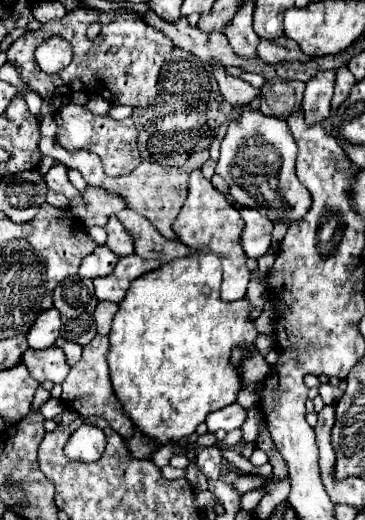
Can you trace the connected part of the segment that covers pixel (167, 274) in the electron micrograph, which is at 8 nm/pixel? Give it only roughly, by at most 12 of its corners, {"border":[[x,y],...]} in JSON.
{"border":[[220,256],[136,278],[110,330],[134,426],[180,442],[244,386],[258,330]]}

